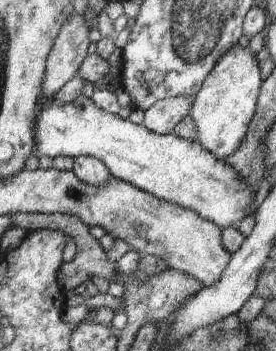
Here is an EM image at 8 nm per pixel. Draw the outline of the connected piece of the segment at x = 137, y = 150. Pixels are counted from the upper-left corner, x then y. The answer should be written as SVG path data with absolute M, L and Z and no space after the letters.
M81 96L69 103L41 103L35 117L35 150L47 157L93 156L100 159L113 177L127 181L157 199L175 203L197 213L219 229L238 227L255 203L251 187L231 165L218 160L197 142L175 134L157 134L142 123L134 124L118 114L99 109L91 98Z

